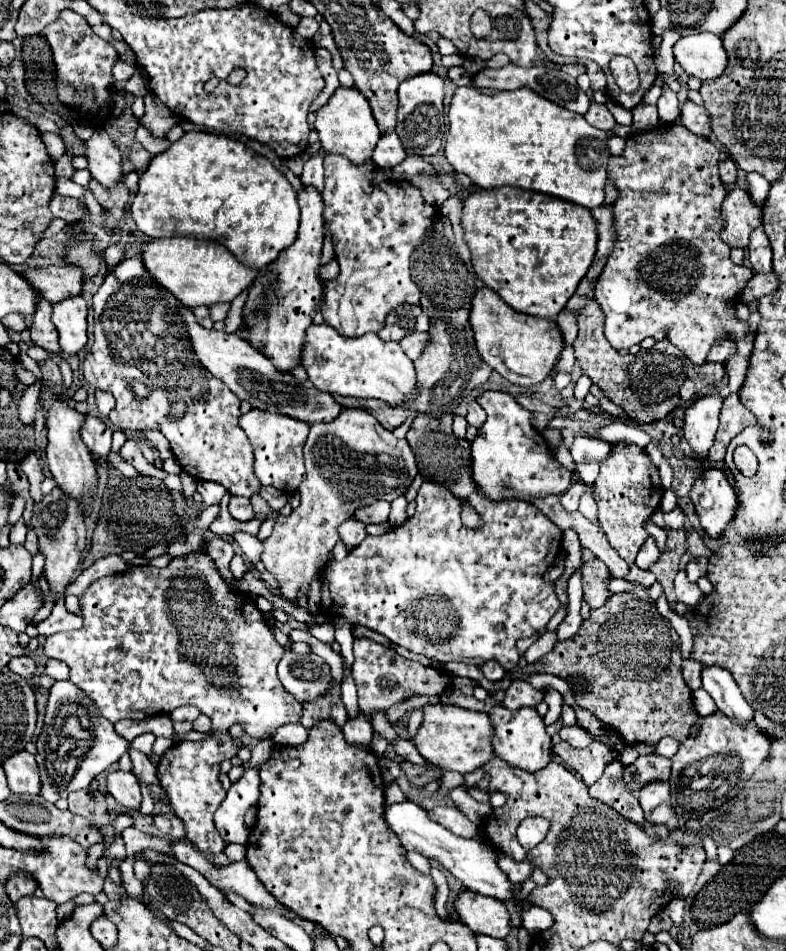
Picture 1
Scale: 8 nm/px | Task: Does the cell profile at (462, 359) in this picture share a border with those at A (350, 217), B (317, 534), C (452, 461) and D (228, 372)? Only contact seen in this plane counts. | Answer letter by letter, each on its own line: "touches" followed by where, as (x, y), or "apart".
A: touches (412, 253)
B: touches (372, 416)
C: touches (434, 414)
D: touches (336, 401)

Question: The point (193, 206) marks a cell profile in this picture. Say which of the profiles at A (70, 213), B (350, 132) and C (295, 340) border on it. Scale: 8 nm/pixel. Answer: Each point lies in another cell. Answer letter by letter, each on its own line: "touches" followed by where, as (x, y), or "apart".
A: apart
B: apart
C: touches (295, 236)

